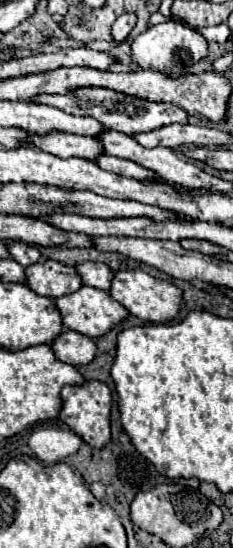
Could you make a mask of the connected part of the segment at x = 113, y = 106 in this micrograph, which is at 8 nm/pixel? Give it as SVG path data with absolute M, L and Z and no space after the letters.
M83 86L83 88L75 88L67 94L41 94L41 96L33 96L31 102L35 104L47 104L53 108L59 108L67 114L73 116L91 116L95 118L105 130L117 130L117 132L125 132L125 134L141 134L141 132L149 132L149 130L157 130L161 126L179 122L185 124L187 122L187 114L173 106L173 104L155 104L149 100L141 100L141 98L133 98L109 88L95 88L95 86Z

